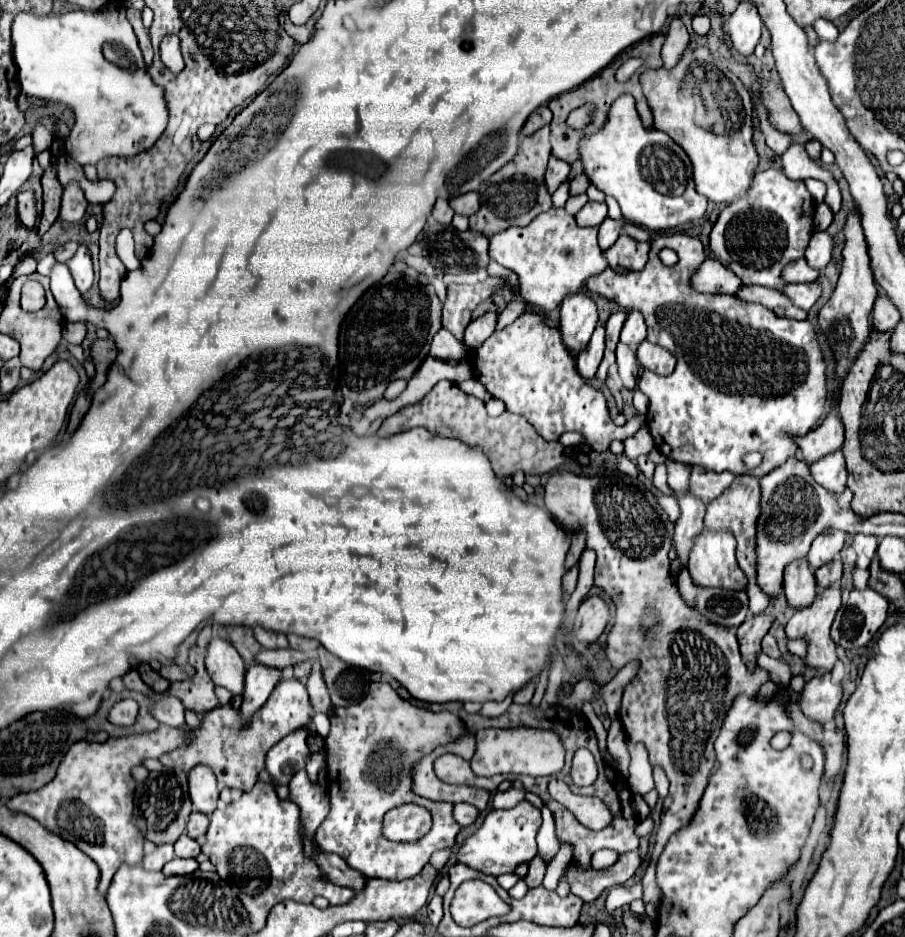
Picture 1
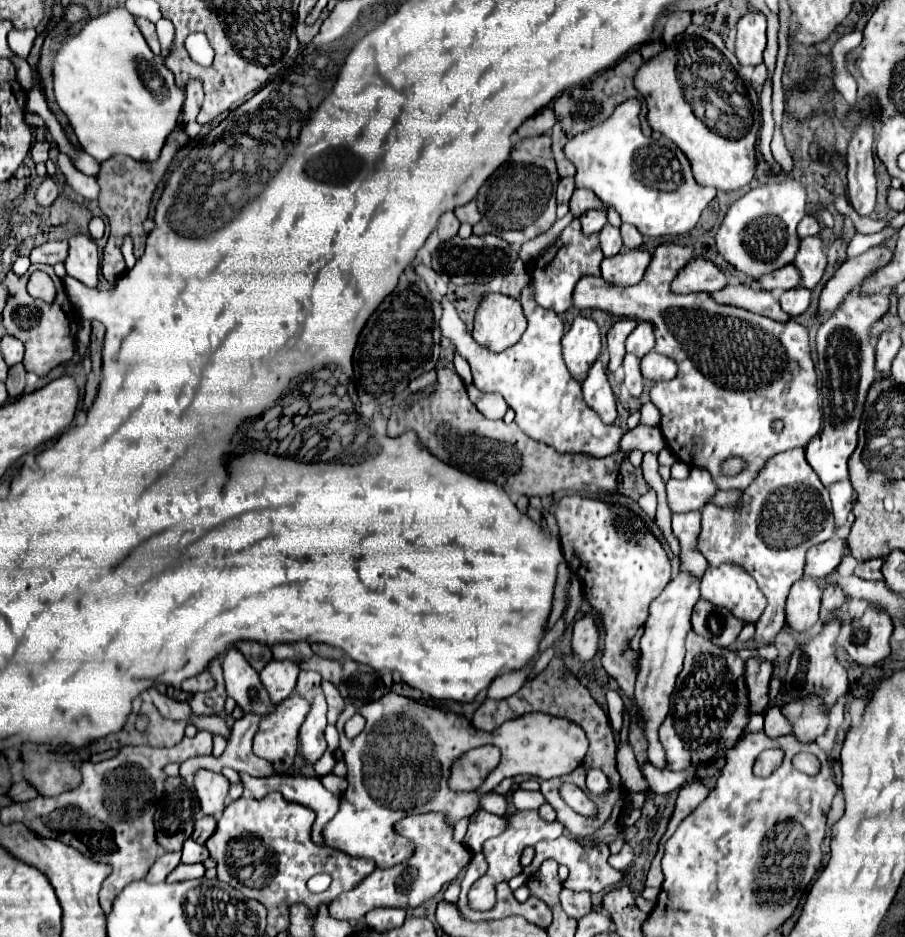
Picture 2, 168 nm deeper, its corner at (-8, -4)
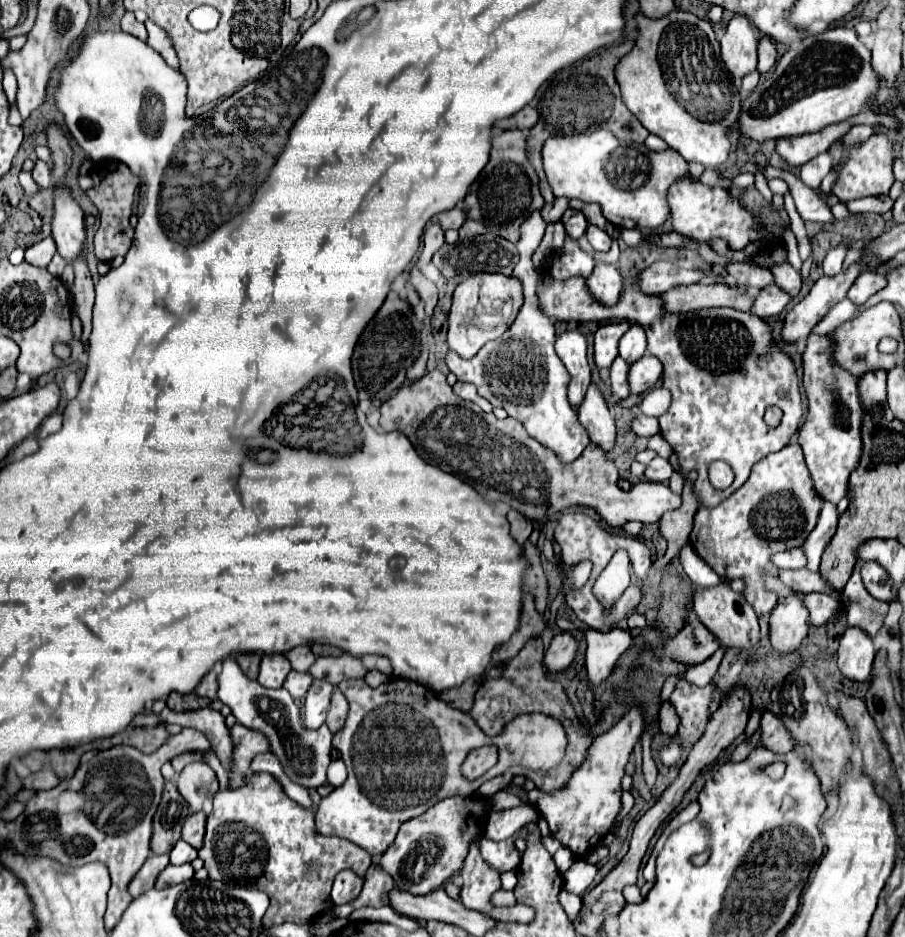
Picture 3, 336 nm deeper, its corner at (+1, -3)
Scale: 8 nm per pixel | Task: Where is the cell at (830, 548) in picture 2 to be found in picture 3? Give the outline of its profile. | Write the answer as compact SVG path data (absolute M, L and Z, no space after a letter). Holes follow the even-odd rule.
M803 547L789 549L787 553L777 553L773 561L775 565L779 565L779 569L805 569L807 567L807 557L805 557Z

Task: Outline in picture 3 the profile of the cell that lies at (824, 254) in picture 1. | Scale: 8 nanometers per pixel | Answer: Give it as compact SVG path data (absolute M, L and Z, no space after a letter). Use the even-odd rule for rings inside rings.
M783 261L779 265L773 265L771 267L771 273L775 275L775 283L785 289L787 293L791 293L793 297L801 291L801 285L803 285L803 279L801 279L801 273L797 269L791 267L789 261Z

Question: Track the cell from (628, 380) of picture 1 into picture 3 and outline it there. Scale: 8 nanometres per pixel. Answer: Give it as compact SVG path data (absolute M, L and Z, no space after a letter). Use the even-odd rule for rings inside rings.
M617 357L611 365L611 389L619 399L629 397L629 381L627 381L627 373L629 373L629 363L623 361L621 357Z

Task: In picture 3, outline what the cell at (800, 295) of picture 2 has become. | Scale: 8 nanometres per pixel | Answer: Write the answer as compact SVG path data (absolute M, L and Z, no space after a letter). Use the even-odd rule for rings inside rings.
M769 285L763 289L763 293L755 299L755 309L753 313L761 319L767 319L767 317L775 317L779 315L787 303L791 301L791 295L785 293L781 287L777 285Z

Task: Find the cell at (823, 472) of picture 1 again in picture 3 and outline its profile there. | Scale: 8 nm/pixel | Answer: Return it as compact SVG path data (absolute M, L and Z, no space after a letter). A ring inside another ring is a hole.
M823 501L823 507L821 507L821 515L819 515L819 521L815 525L815 529L809 533L807 541L805 541L805 553L807 553L807 569L811 571L817 571L819 569L819 561L821 561L821 555L827 547L827 543L831 541L833 533L835 533L835 527L837 527L837 519L839 519L839 513L835 509L835 505L831 501Z

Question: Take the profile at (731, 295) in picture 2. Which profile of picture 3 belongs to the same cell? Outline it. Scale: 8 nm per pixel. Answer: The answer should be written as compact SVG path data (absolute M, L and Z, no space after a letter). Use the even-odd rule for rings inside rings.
M685 285L663 293L663 303L667 303L667 309L673 313L705 307L733 307L751 313L755 297L729 285Z

